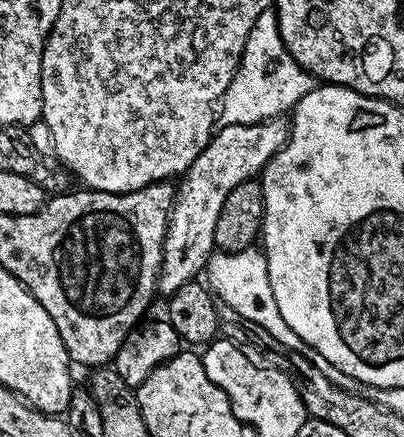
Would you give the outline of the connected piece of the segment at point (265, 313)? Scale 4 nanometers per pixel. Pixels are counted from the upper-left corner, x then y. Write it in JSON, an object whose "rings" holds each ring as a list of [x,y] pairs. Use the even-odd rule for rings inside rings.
{"rings":[[[255,246],[247,247],[244,251],[217,250],[208,260],[207,275],[207,286],[223,306],[225,303],[234,314],[241,315],[248,323],[253,323],[253,328],[265,331],[269,339],[276,339],[294,353],[302,353],[302,357],[306,357],[306,361],[310,361],[314,369],[318,369],[318,373],[322,373],[322,377],[326,377],[335,387],[349,386],[348,376],[330,365],[330,361],[321,357],[313,347],[305,347],[302,337],[298,337],[298,333],[294,333],[294,329],[290,329],[290,325],[282,321],[282,313],[278,313],[278,301],[274,301],[274,293],[270,289],[270,273],[263,250]]]}

